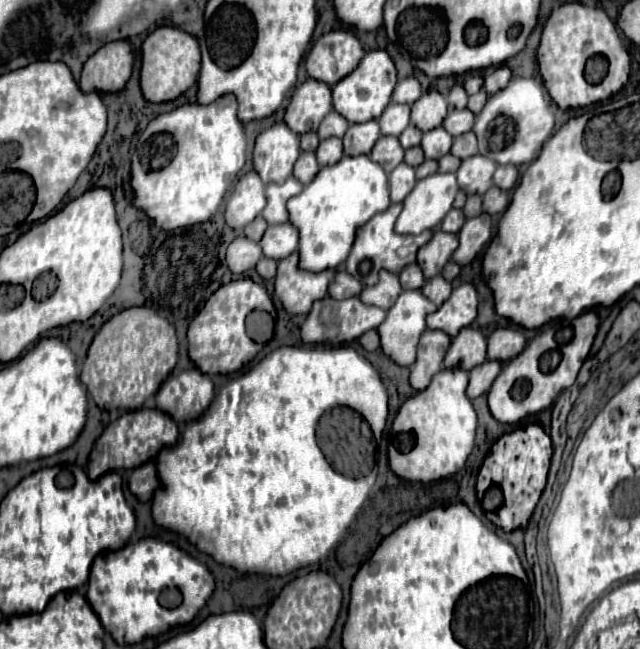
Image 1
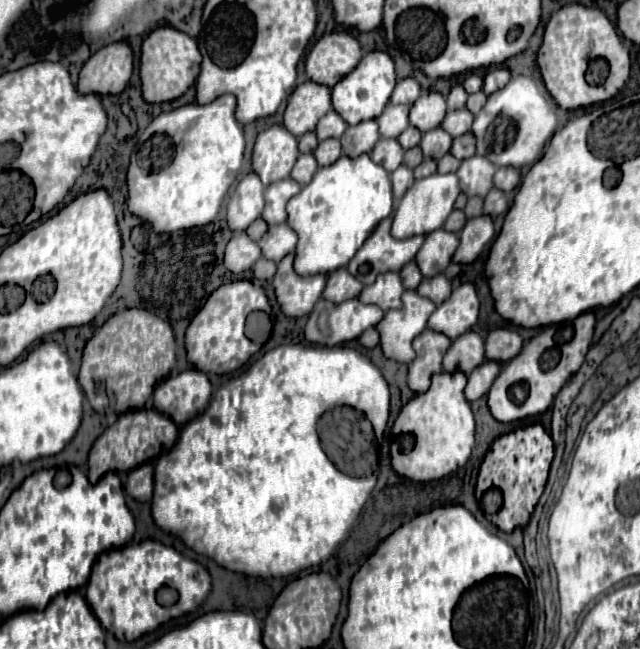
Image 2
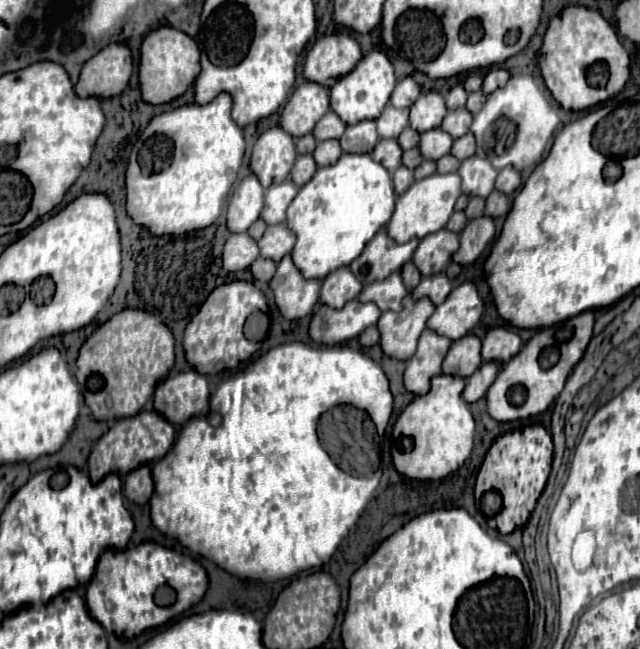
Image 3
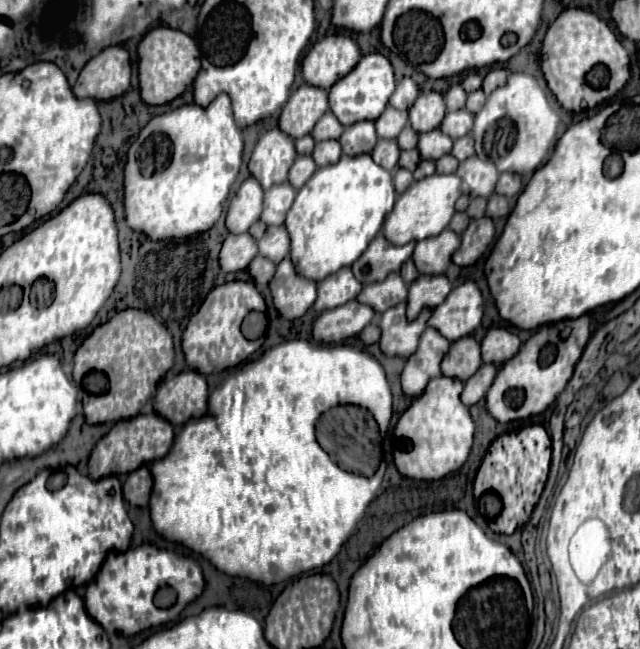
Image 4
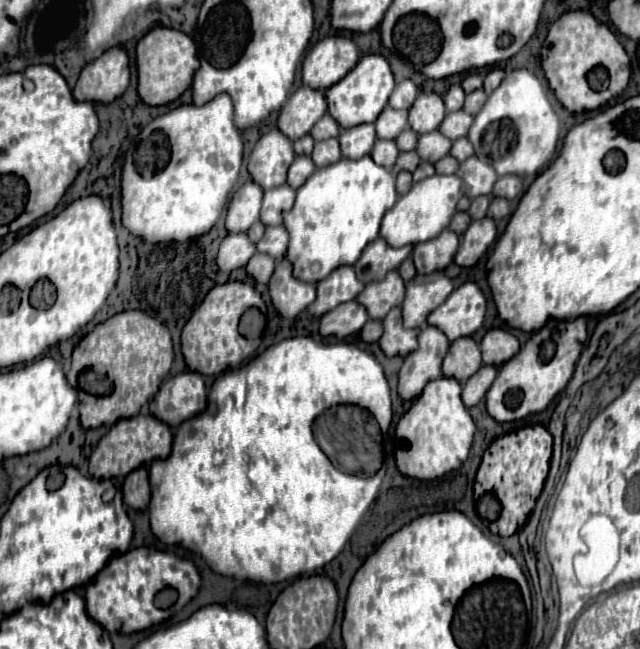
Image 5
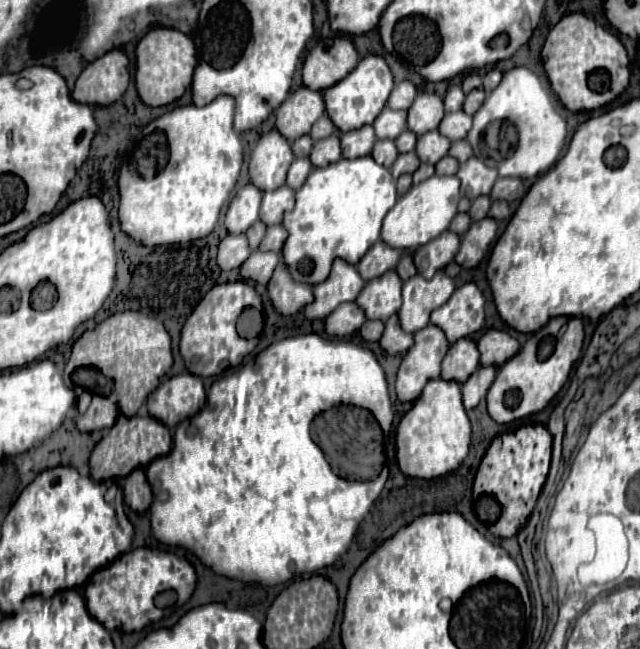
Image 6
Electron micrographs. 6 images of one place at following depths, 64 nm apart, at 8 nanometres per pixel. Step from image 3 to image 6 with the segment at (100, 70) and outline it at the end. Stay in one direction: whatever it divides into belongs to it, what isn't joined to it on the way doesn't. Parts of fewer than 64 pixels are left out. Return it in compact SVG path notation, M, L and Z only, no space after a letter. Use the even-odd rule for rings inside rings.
M110 50L84 68L76 80L72 98L80 104L114 104L128 88L128 58L122 50Z

